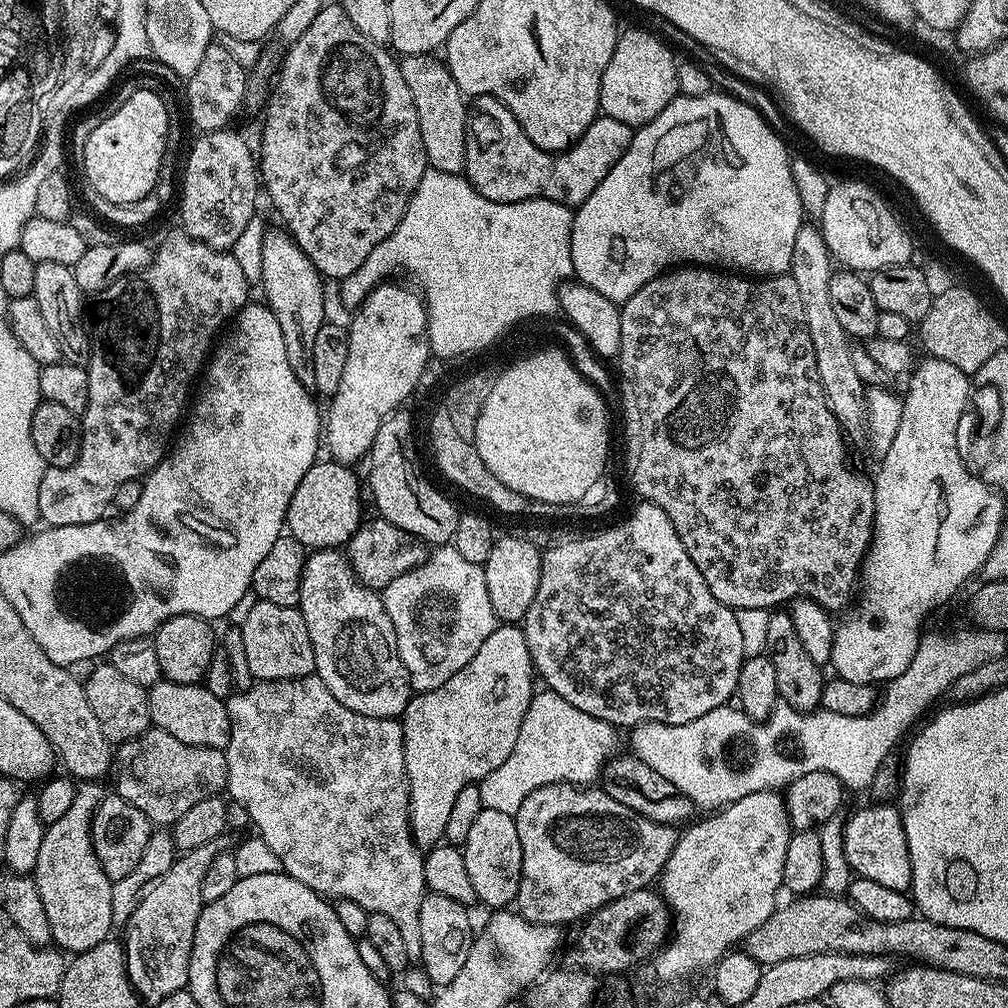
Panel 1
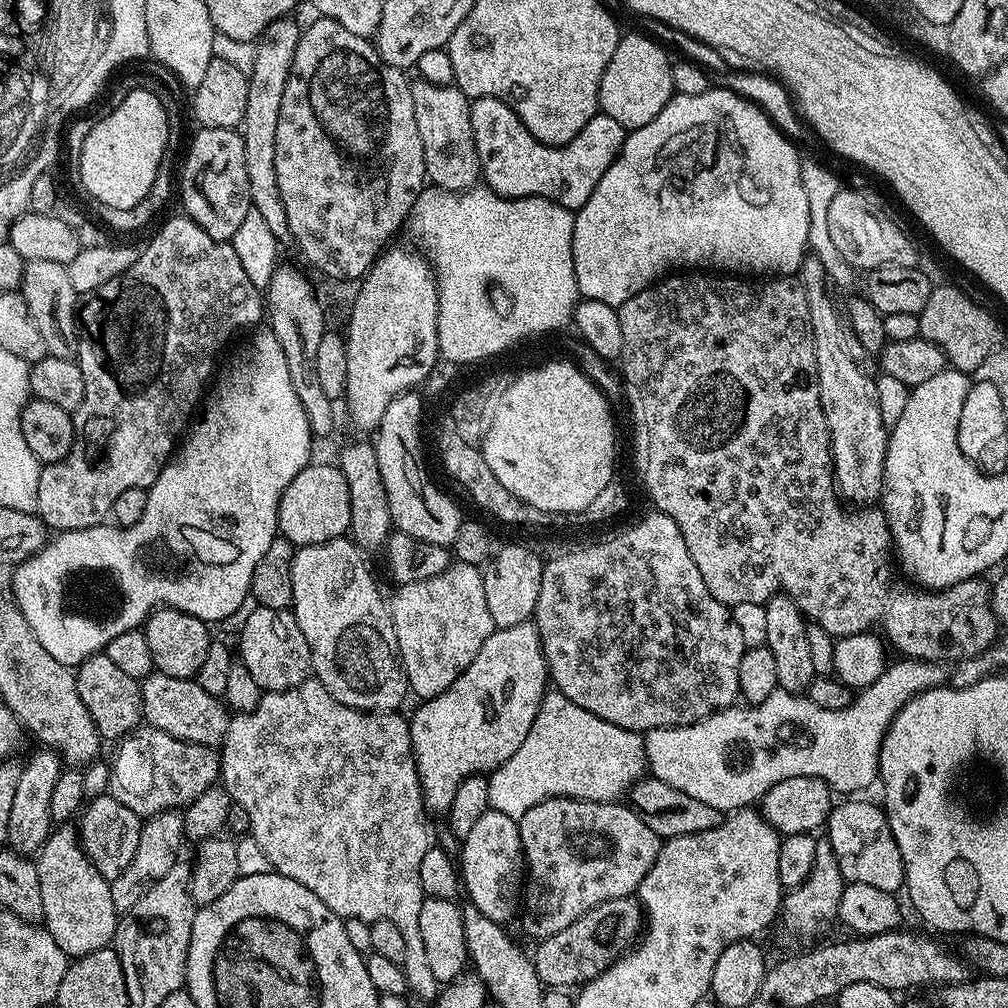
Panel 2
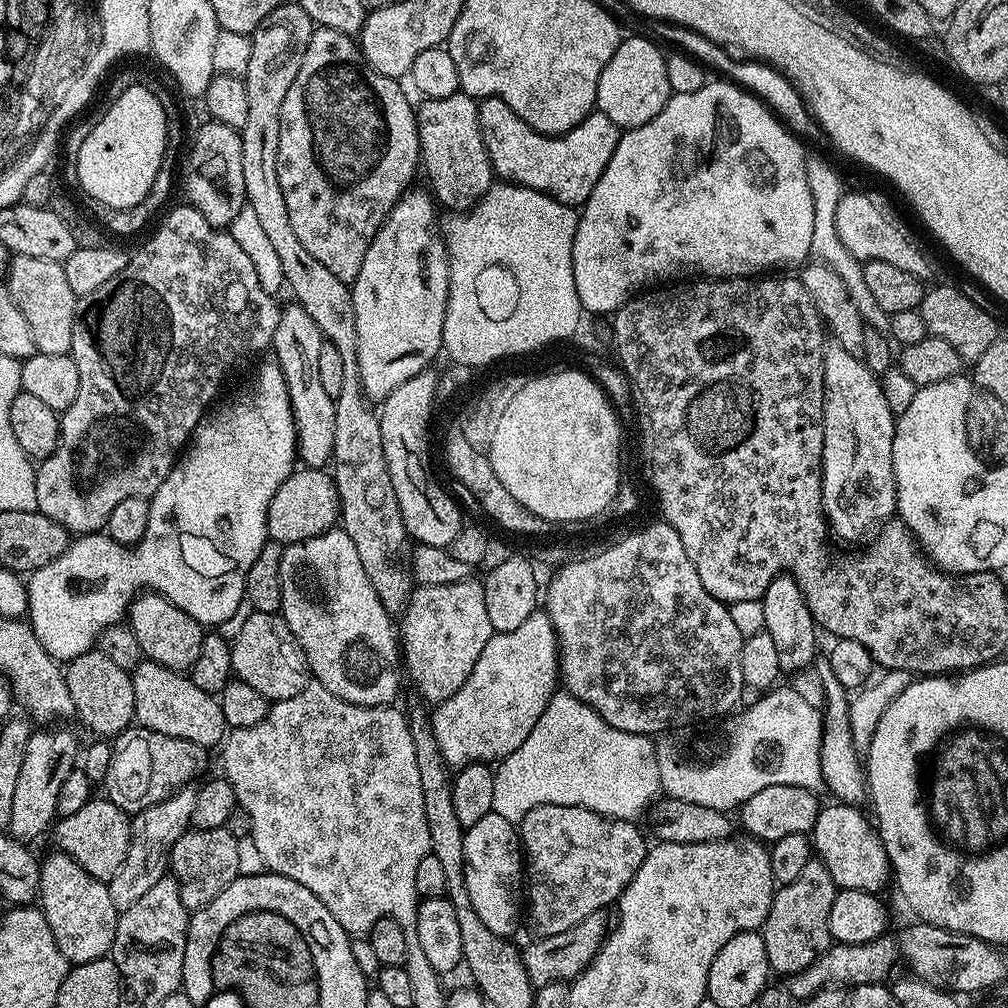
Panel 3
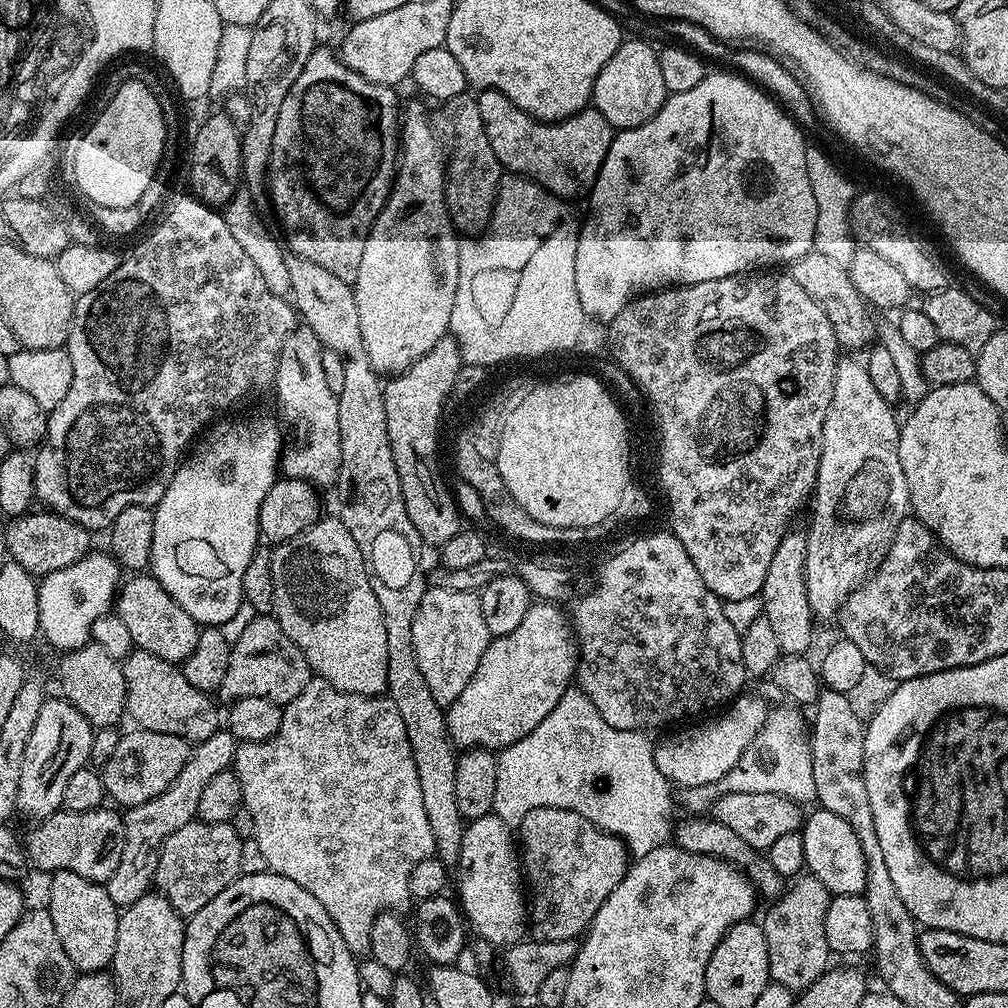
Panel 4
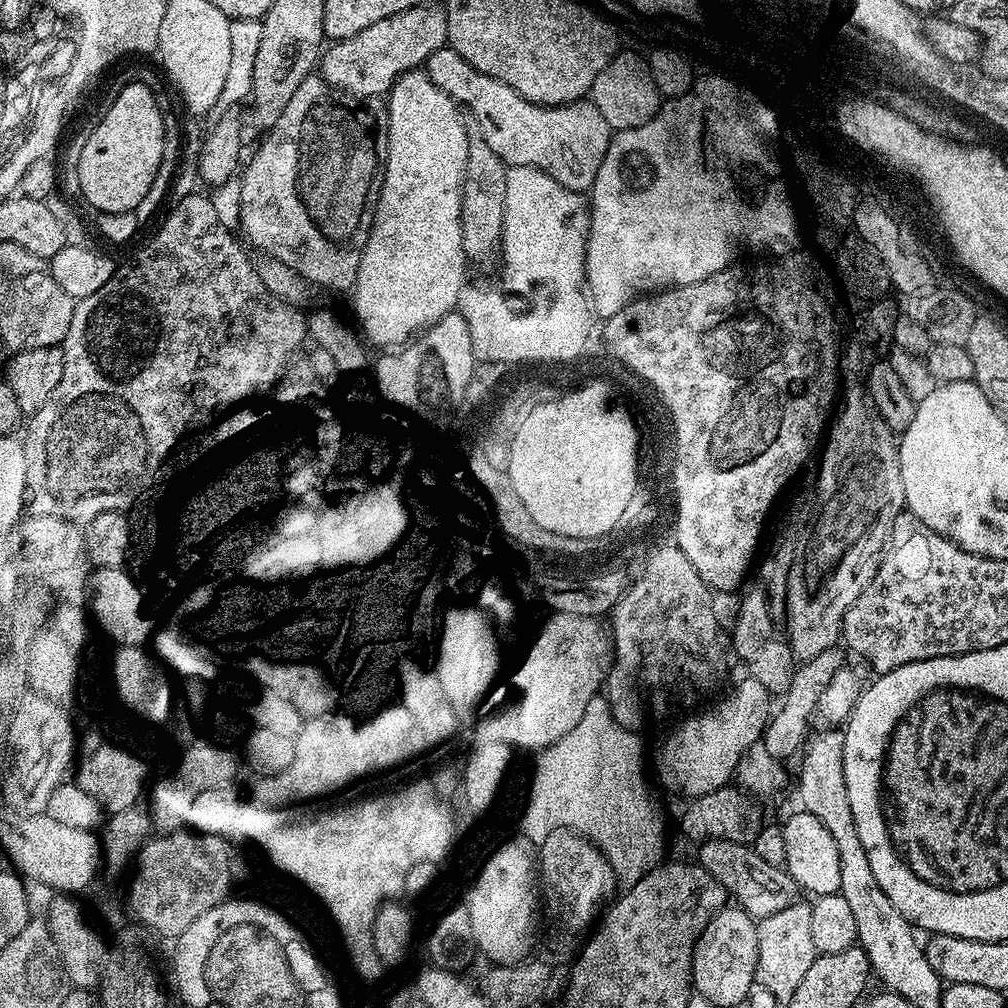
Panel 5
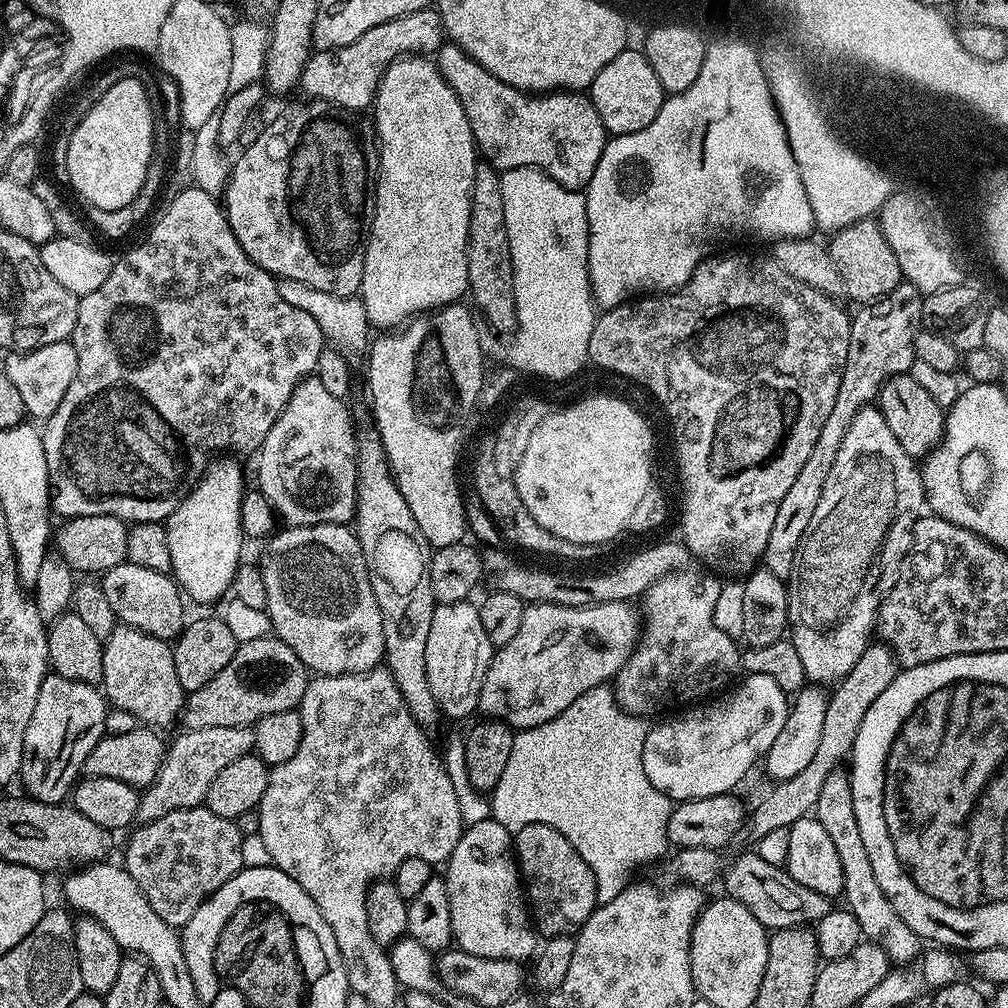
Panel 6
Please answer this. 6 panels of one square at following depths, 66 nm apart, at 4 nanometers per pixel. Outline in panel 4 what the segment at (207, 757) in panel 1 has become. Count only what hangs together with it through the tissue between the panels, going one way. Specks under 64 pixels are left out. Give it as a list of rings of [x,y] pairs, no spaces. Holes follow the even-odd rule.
[[[136,728],[132,732],[125,731],[120,737],[110,762],[102,766],[104,790],[125,809],[138,806],[142,802],[150,802],[158,794],[162,794],[178,778],[182,766],[186,766],[190,755],[189,741],[174,734],[151,732],[145,728]]]

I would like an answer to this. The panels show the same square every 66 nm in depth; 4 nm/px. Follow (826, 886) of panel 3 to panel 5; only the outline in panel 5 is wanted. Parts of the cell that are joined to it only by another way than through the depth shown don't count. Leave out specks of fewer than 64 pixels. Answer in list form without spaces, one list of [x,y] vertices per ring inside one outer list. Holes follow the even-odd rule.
[[[798,902],[785,911],[771,915],[759,923],[760,929],[760,982],[769,995],[781,1000],[795,999],[801,989],[811,980],[822,955],[817,942],[815,911]]]

